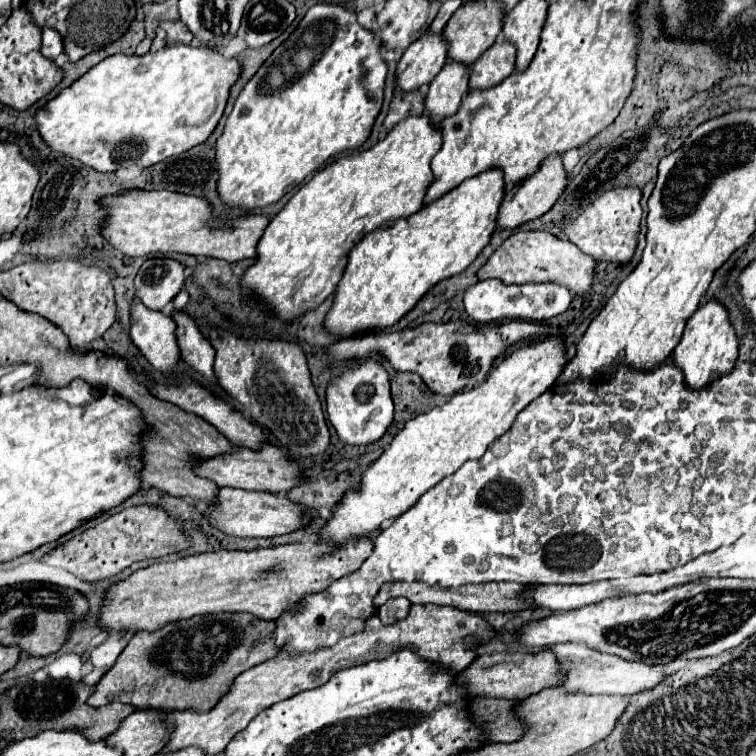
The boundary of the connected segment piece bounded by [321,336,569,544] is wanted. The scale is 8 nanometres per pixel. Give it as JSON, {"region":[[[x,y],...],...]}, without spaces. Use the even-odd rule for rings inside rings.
{"region":[[[557,336],[535,340],[501,360],[483,384],[455,394],[443,406],[411,418],[383,456],[365,470],[361,488],[349,490],[341,504],[335,506],[331,520],[321,530],[321,540],[343,544],[353,536],[367,536],[407,512],[419,496],[445,476],[455,474],[463,462],[481,458],[489,444],[509,430],[517,414],[555,384],[567,362],[567,346],[563,340]]]}

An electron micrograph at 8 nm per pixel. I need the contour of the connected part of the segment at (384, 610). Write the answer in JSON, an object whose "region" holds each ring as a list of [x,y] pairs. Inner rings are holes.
{"region":[[[393,598],[387,600],[383,606],[377,608],[377,616],[383,624],[395,624],[397,620],[403,620],[411,608],[411,602],[407,598]]]}

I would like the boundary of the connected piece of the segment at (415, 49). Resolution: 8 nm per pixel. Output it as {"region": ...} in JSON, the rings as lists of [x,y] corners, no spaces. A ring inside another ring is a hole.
{"region":[[[425,30],[417,42],[413,42],[397,64],[397,86],[401,90],[415,90],[429,84],[447,62],[445,38]]]}

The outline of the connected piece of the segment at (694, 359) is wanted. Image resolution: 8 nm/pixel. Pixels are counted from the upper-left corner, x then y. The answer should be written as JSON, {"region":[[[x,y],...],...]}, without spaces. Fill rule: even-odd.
{"region":[[[711,298],[703,302],[697,308],[697,312],[687,320],[681,342],[673,350],[673,362],[683,370],[685,382],[691,388],[703,388],[705,384],[711,384],[715,378],[735,368],[737,348],[739,348],[739,340],[737,340],[735,328],[729,322],[727,308],[719,300]]]}

